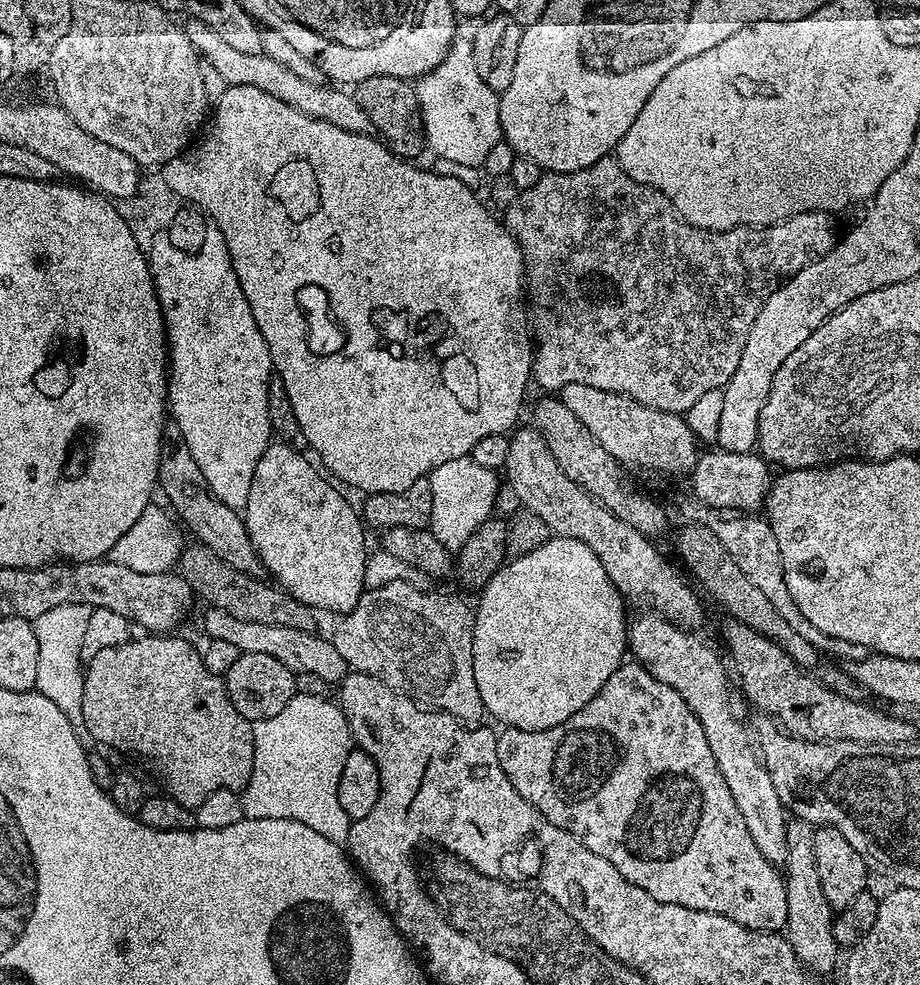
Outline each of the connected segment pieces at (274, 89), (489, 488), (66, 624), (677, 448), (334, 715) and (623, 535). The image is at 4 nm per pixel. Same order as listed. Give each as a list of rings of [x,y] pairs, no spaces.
[[[234,50],[230,53],[230,59],[232,59],[233,66],[236,67],[235,83],[254,86],[258,90],[278,98],[278,102],[284,102],[286,106],[311,116],[314,120],[330,122],[342,131],[361,134],[373,131],[370,118],[366,118],[364,111],[357,106],[355,99],[349,93],[348,96],[344,93],[347,91],[337,90],[335,87],[332,87],[333,89],[323,88],[322,85],[316,84],[317,82],[298,78],[298,74],[290,74],[290,70],[286,66],[282,66],[282,62],[274,62],[274,58],[263,54],[242,54],[240,51]]]
[[[463,458],[442,462],[427,477],[432,495],[432,514],[430,531],[432,539],[447,550],[458,550],[493,515],[496,507],[496,494],[500,491],[501,481],[494,474],[485,472],[475,464],[465,463]]]
[[[89,604],[54,606],[54,610],[46,610],[46,614],[39,616],[32,625],[38,638],[38,678],[35,691],[50,698],[50,702],[54,702],[54,706],[58,706],[58,710],[62,710],[62,714],[70,718],[77,730],[83,729],[84,726],[82,694],[85,669],[82,667],[80,651],[92,609]]]
[[[571,384],[561,388],[558,398],[571,410],[589,430],[595,434],[602,447],[614,450],[620,456],[629,460],[629,465],[635,466],[639,461],[651,461],[665,468],[688,468],[698,456],[698,441],[688,429],[687,419],[675,412],[659,412],[647,408],[637,400],[629,400],[626,396],[609,395],[608,416],[604,413],[603,395],[589,390],[581,384]]]
[[[297,694],[274,714],[274,718],[258,720],[252,724],[254,738],[254,766],[248,784],[242,789],[243,815],[250,820],[262,818],[286,818],[318,830],[322,838],[330,838],[343,845],[348,839],[349,818],[338,802],[338,782],[342,778],[342,766],[348,753],[353,751],[354,741],[348,720],[339,703],[323,700],[320,696]]]
[[[529,430],[529,432],[515,433],[511,439],[513,441],[511,473],[506,480],[514,490],[516,497],[520,499],[521,505],[534,514],[538,514],[539,518],[546,522],[546,526],[552,534],[569,536],[575,540],[581,540],[586,546],[590,546],[590,550],[594,550],[594,554],[598,554],[598,558],[612,579],[612,583],[626,590],[626,592],[628,588],[629,593],[627,592],[627,595],[629,597],[631,597],[630,595],[637,596],[642,603],[652,604],[651,611],[663,616],[672,624],[678,624],[685,630],[700,630],[696,628],[700,628],[704,624],[704,608],[702,606],[704,604],[700,596],[691,587],[688,589],[689,581],[679,571],[669,571],[669,568],[664,567],[662,556],[656,549],[648,547],[647,540],[640,539],[640,536],[633,534],[628,528],[617,523],[616,520],[612,519],[612,514],[608,508],[605,508],[599,500],[589,496],[579,484],[575,484],[568,478],[562,470],[562,466],[558,466],[558,462],[554,462],[554,454],[550,454],[550,450],[539,432]]]

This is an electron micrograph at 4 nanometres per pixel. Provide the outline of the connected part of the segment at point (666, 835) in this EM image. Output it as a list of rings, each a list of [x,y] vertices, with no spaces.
[[[621,664],[618,670],[614,670],[614,674],[610,674],[606,686],[602,686],[602,690],[598,690],[598,694],[594,694],[594,698],[590,698],[590,702],[586,702],[586,706],[582,706],[582,710],[578,710],[578,714],[571,716],[565,724],[537,732],[509,727],[505,727],[503,731],[504,733],[501,731],[496,737],[496,753],[498,762],[506,778],[510,778],[514,790],[518,790],[518,794],[522,794],[522,798],[533,804],[554,826],[566,830],[575,840],[582,842],[586,850],[598,854],[598,858],[606,858],[606,862],[610,862],[614,870],[622,874],[622,878],[646,890],[650,898],[674,906],[686,906],[690,910],[725,916],[744,928],[776,932],[785,927],[788,916],[785,881],[779,873],[776,874],[777,869],[764,857],[762,850],[754,846],[754,838],[750,838],[750,830],[746,830],[746,822],[742,822],[742,814],[720,773],[714,754],[710,750],[710,742],[706,742],[706,734],[698,718],[690,710],[682,694],[678,694],[678,690],[666,687],[661,680],[652,676],[643,664]]]

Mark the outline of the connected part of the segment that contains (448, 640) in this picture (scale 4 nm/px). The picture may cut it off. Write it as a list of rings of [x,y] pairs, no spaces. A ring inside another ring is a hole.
[[[395,580],[390,582],[386,586],[381,588],[369,588],[360,595],[360,601],[358,606],[354,606],[354,610],[343,613],[339,617],[336,625],[336,633],[330,638],[332,645],[338,650],[338,654],[342,654],[345,665],[349,669],[357,672],[365,672],[370,674],[374,678],[378,678],[384,684],[388,684],[391,688],[396,689],[397,692],[401,692],[402,689],[408,688],[404,695],[409,692],[416,692],[416,696],[420,696],[420,699],[416,702],[421,705],[423,700],[428,700],[424,706],[429,710],[435,710],[438,712],[445,712],[447,716],[452,716],[455,720],[463,722],[465,725],[472,726],[477,722],[485,719],[486,713],[484,710],[484,703],[482,698],[478,694],[478,682],[474,682],[474,658],[472,657],[472,617],[473,613],[460,600],[455,600],[452,596],[443,596],[440,592],[423,592],[420,588],[415,588],[412,582],[408,580]]]

